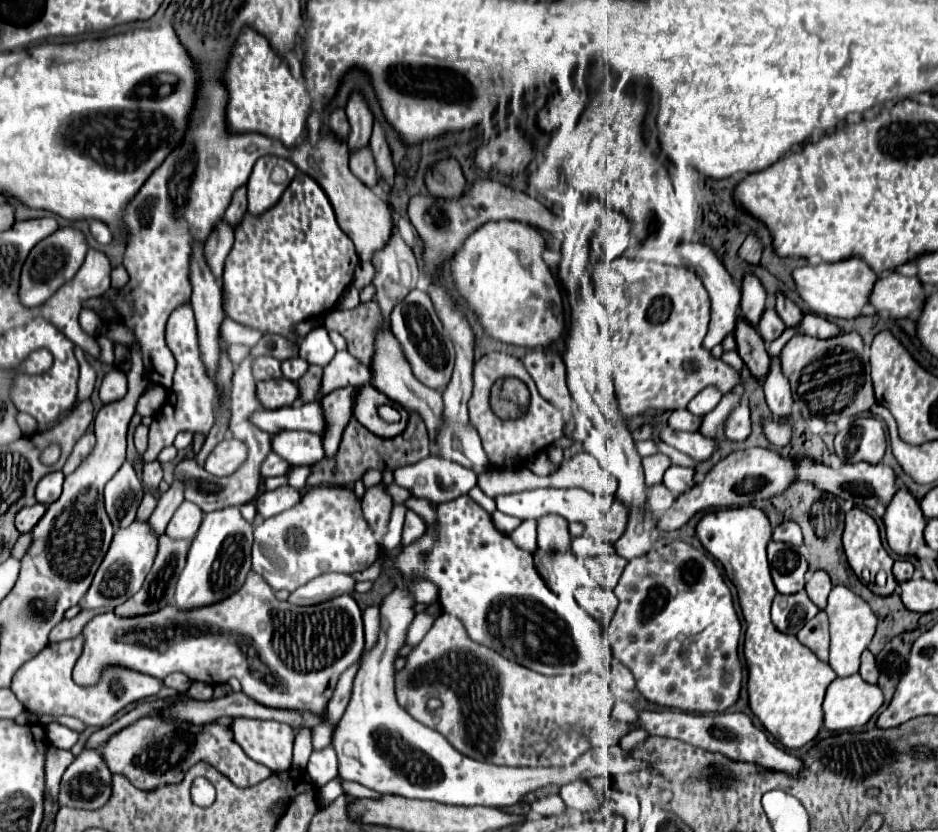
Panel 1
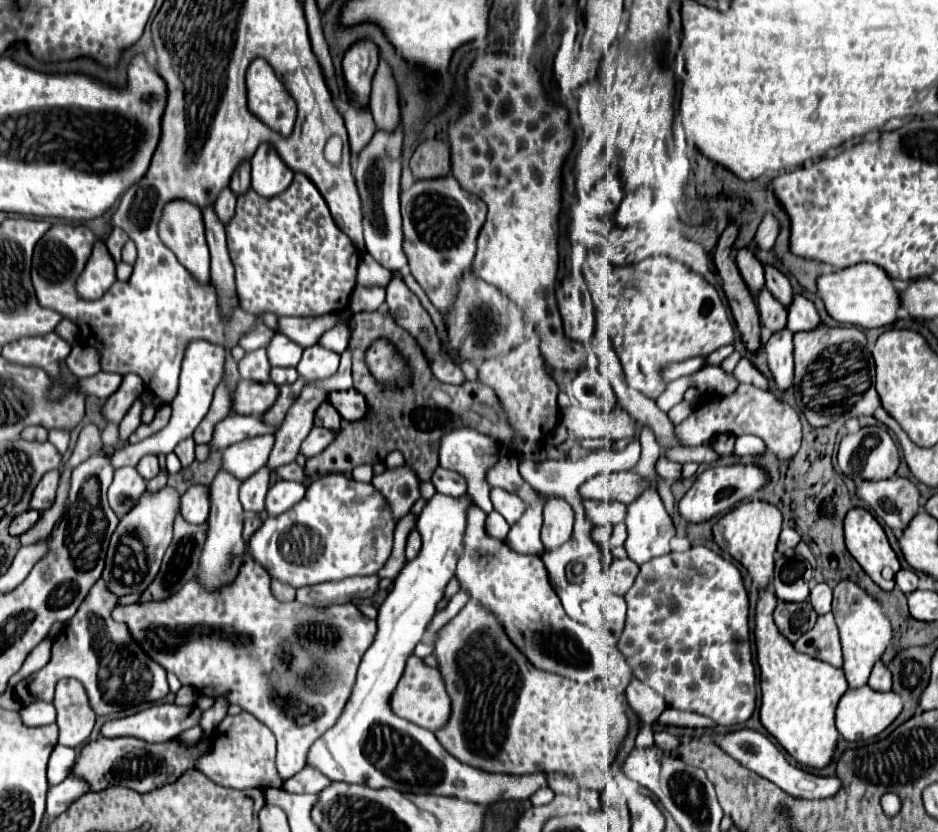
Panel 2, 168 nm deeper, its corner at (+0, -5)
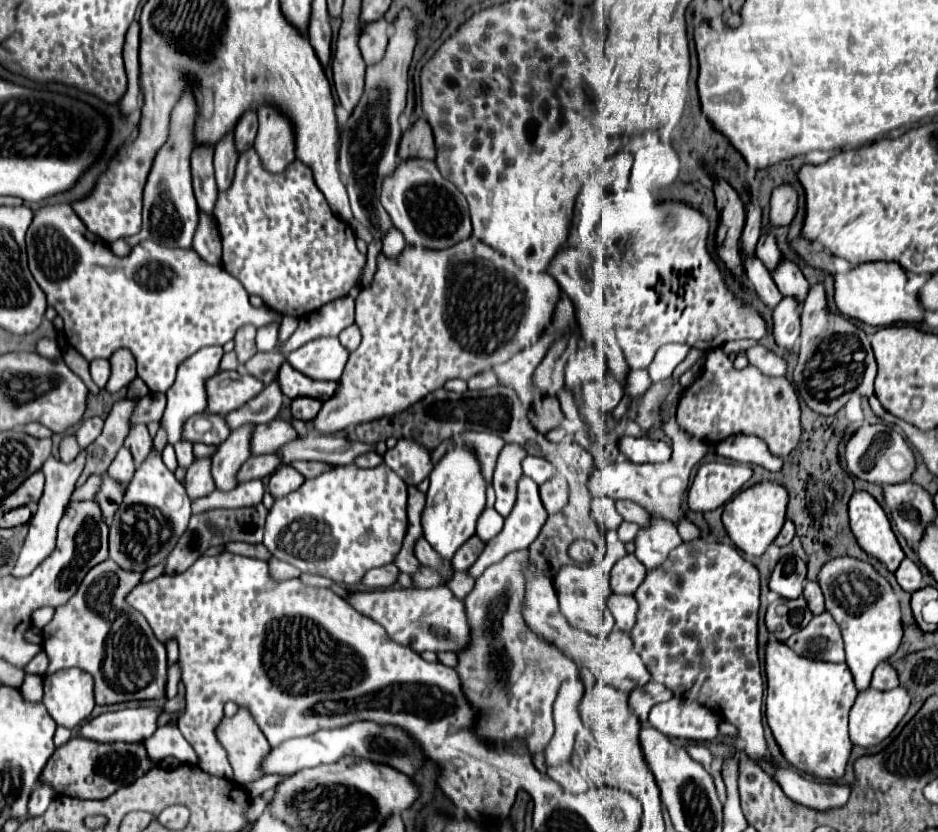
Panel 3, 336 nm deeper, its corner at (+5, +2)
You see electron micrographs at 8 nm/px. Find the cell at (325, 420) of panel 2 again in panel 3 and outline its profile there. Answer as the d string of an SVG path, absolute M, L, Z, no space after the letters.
M300 397L300 399L292 399L290 403L290 411L296 419L302 419L302 421L312 421L318 411L320 411L322 403L318 399L312 399L312 397Z

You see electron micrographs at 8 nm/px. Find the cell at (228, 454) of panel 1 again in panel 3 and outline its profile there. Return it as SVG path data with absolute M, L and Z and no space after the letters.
M274 419L264 425L256 425L256 431L252 435L252 455L264 455L280 449L282 445L298 439L298 431L284 423L282 419Z

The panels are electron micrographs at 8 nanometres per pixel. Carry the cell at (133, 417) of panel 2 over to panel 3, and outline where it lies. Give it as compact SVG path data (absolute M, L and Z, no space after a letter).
M82 451L72 463L62 463L54 457L50 457L44 467L42 467L42 473L46 477L46 487L44 487L44 495L38 503L38 511L36 515L30 519L30 531L28 531L28 537L24 541L24 547L20 551L20 557L18 557L18 563L12 571L12 575L16 577L24 577L24 575L30 575L40 563L42 559L46 559L52 549L56 547L56 527L58 527L58 521L62 519L64 515L64 509L68 507L68 501L70 501L70 495L74 491L74 483L78 481L82 469L84 469L84 461L86 461L86 453Z

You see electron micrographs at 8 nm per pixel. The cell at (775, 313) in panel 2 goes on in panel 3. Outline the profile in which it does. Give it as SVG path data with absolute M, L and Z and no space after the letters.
M742 253L742 265L744 265L744 273L748 277L748 281L752 283L752 287L756 289L758 297L770 305L776 307L782 301L782 295L772 279L772 273L760 263L760 259L756 259L754 255L746 255Z

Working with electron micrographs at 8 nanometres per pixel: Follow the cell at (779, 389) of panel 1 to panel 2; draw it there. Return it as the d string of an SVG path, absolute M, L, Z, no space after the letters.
M783 328L775 332L765 344L769 370L773 374L779 392L785 392L793 384L793 342L791 340L793 334L787 328Z

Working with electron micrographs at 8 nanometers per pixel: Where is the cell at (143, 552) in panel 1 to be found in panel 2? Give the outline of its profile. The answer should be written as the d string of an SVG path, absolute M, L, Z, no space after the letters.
M163 488L157 494L143 494L137 506L121 518L117 530L111 536L107 558L105 558L105 570L103 570L103 580L117 598L127 596L127 594L139 594L153 582L153 578L159 572L161 558L171 544L173 536L173 518L175 512L179 510L179 494L173 488Z

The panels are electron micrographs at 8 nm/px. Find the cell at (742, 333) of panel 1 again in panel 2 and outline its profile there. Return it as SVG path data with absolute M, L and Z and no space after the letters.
M729 224L725 228L725 232L721 234L719 242L717 242L717 250L713 254L713 262L717 266L719 276L723 278L723 290L725 296L729 300L737 330L741 334L743 346L749 352L757 352L763 342L761 342L761 324L759 324L759 312L757 312L757 302L751 296L751 292L747 290L735 260L729 258L729 252L733 248L733 242L737 238L737 228L733 224Z

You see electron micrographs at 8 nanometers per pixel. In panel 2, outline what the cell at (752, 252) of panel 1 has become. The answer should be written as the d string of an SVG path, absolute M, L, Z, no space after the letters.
M765 214L763 222L759 224L757 228L757 234L755 234L755 242L761 250L771 250L773 244L775 244L775 238L779 234L779 224L777 220L773 218L773 214Z

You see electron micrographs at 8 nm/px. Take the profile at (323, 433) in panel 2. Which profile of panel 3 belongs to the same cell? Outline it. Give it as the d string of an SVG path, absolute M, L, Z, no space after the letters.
M474 235L456 243L456 247L450 247L448 251L424 251L422 247L404 247L402 255L396 259L388 259L382 253L376 257L376 273L372 277L372 283L364 289L360 289L360 295L356 297L356 325L362 331L362 343L360 347L350 355L346 369L340 377L340 391L336 391L336 395L332 395L332 399L326 399L322 403L320 413L314 419L314 425L318 431L322 433L336 433L342 429L350 429L356 427L356 423L364 423L364 421L372 421L378 419L380 415L394 415L396 411L404 411L408 407L412 407L412 403L418 403L420 399L424 399L424 395L440 389L448 379L464 379L468 381L470 377L496 367L496 363L506 363L512 355L516 355L516 351L528 347L528 343L534 343L540 337L540 331L552 321L552 311L560 299L560 285L556 283L556 279L552 279L552 275L548 275L546 271L540 273L530 273L530 271L520 271L520 267L516 267L516 263L512 263L512 259L504 259L504 255L498 255L496 249L488 247L486 243L480 243Z

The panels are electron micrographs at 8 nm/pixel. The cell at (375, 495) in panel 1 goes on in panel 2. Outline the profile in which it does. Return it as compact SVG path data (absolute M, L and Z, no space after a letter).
M409 466L385 470L383 474L375 476L371 484L387 500L391 518L395 522L401 520L419 498L419 478Z

